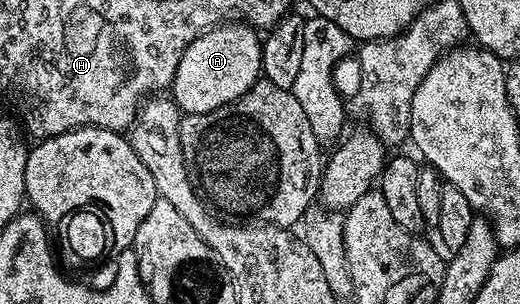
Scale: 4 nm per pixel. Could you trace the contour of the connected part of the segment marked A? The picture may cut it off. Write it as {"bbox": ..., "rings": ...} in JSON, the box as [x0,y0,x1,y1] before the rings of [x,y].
{"bbox":[170,19,262,114],"rings":[[[236,19],[221,23],[194,39],[194,43],[186,47],[172,80],[170,97],[176,108],[181,114],[209,113],[246,95],[246,91],[250,91],[250,87],[262,77],[261,44],[261,34],[251,24]]]}

